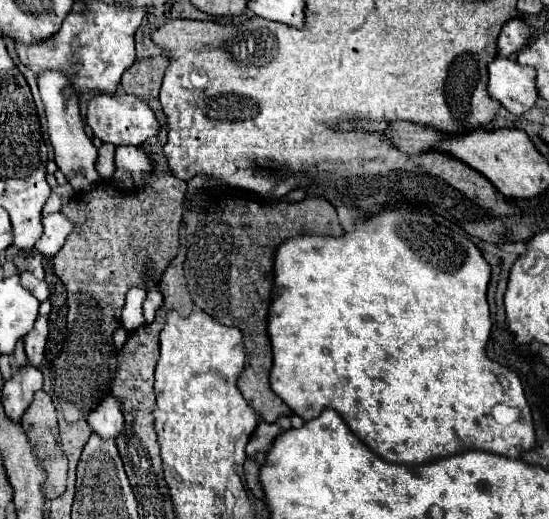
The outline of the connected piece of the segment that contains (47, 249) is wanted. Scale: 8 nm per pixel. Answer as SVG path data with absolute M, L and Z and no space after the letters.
M51 213L43 217L43 235L35 243L35 249L47 257L53 257L65 243L67 235L71 233L73 225L63 213Z

